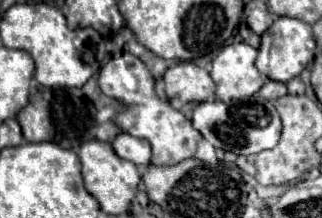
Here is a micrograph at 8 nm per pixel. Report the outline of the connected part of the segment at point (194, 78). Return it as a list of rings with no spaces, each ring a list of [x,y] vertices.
[[[182,61],[166,69],[164,85],[168,99],[176,97],[182,103],[202,103],[216,91],[216,85],[208,71],[190,61]]]

